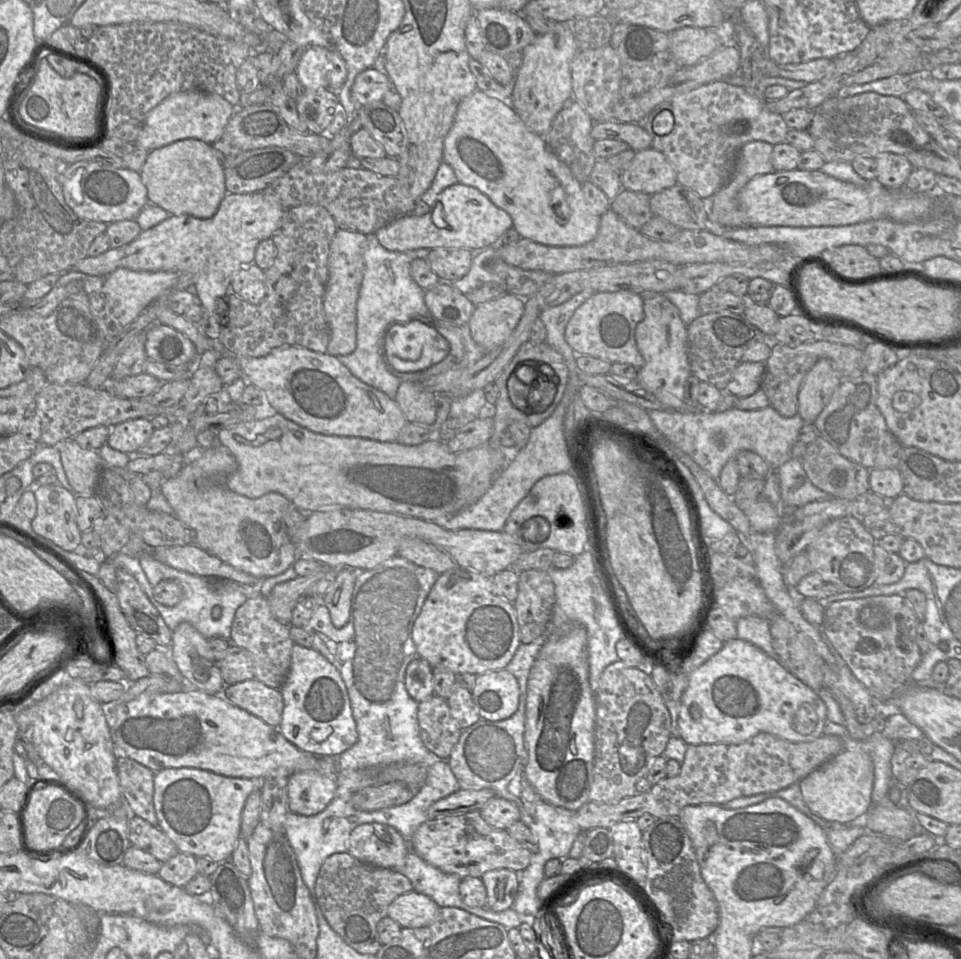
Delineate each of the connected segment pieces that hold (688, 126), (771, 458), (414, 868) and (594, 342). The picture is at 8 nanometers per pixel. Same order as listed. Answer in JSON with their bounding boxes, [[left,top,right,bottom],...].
[[641,81,788,200],[648,406,805,481],[392,851,473,913],[564,290,644,370]]

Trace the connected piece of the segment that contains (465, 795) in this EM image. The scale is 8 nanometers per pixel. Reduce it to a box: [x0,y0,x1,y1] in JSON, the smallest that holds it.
[428,788,496,819]

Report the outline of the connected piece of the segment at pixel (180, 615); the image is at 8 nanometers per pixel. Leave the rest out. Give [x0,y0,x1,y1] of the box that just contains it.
[138,553,261,640]

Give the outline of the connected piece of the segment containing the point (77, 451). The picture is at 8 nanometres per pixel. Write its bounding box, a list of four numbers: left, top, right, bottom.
[55,438,103,496]

